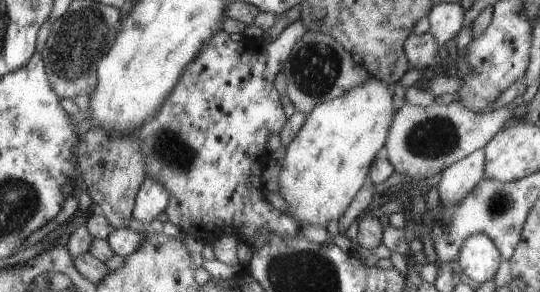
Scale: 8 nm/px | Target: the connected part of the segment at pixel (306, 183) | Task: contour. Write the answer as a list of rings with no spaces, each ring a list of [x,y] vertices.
[[[370,75],[334,99],[321,101],[306,114],[305,123],[285,147],[285,156],[280,161],[277,175],[278,193],[288,204],[289,216],[300,227],[301,223],[325,227],[326,221],[337,220],[342,215],[358,188],[363,186],[370,161],[387,140],[392,111],[392,97],[388,93],[386,82]]]

